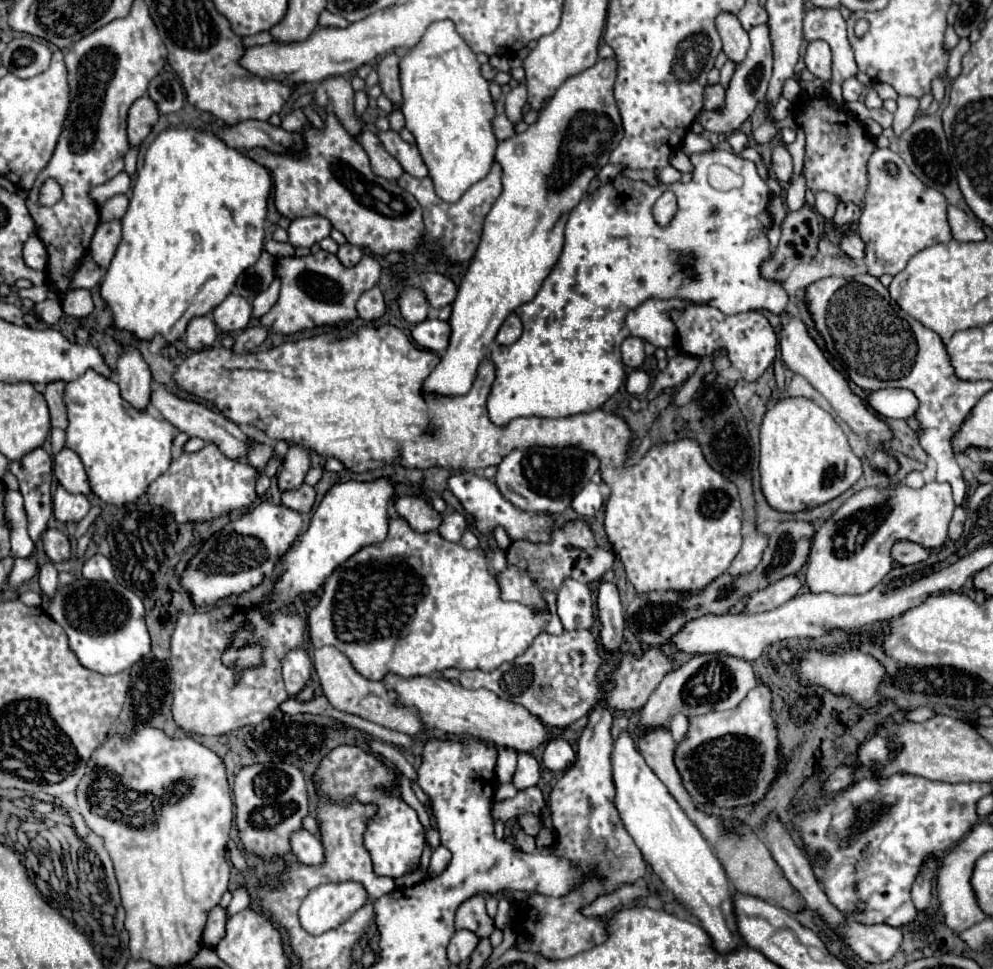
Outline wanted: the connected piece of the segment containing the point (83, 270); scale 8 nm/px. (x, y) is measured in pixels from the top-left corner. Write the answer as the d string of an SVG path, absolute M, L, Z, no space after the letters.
M87 255L83 259L83 265L79 267L77 275L71 281L71 287L83 287L83 289L91 289L95 287L99 281L103 279L103 269L99 269L99 265L95 265L93 257Z

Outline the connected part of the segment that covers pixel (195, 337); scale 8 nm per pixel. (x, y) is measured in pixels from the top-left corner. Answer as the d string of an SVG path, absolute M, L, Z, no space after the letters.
M205 315L205 317L191 319L187 327L187 347L191 351L201 351L211 347L215 339L217 339L217 327L215 321L211 321L211 317Z

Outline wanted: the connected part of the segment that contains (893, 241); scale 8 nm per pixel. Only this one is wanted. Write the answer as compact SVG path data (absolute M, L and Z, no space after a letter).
M875 149L869 159L869 191L857 233L867 245L867 273L873 277L885 273L895 275L905 269L907 261L919 249L953 239L951 227L947 225L947 199L937 189L923 185L897 153L891 149Z

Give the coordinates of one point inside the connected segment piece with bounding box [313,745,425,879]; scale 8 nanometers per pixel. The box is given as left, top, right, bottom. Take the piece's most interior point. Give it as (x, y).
(394, 837)

